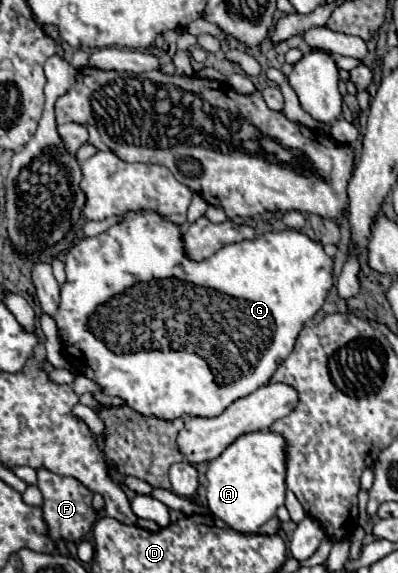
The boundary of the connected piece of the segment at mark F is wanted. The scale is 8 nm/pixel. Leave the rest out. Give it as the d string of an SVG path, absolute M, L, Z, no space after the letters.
M44 468L38 470L38 488L44 496L42 516L48 528L48 538L52 538L54 542L68 540L78 544L90 532L94 520L98 518L98 514L92 510L92 492L84 488L84 484L80 484L76 478L58 476Z

